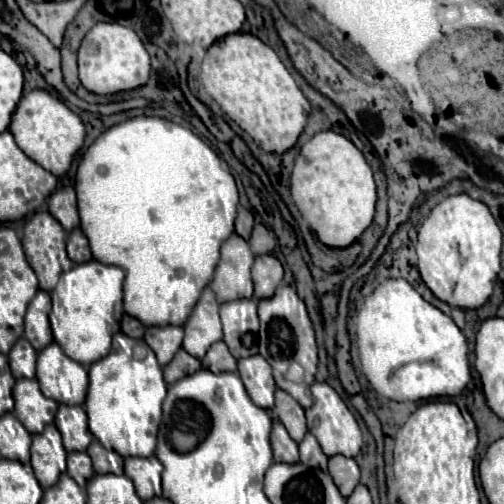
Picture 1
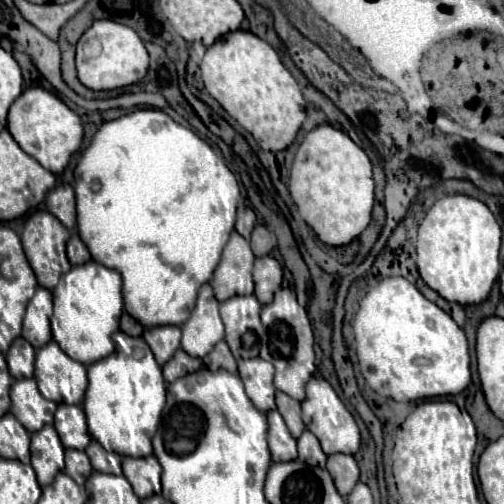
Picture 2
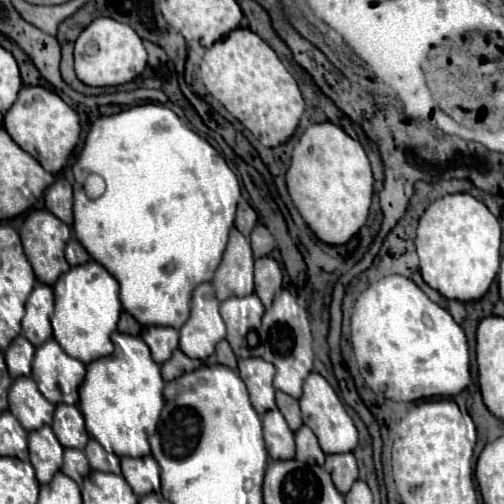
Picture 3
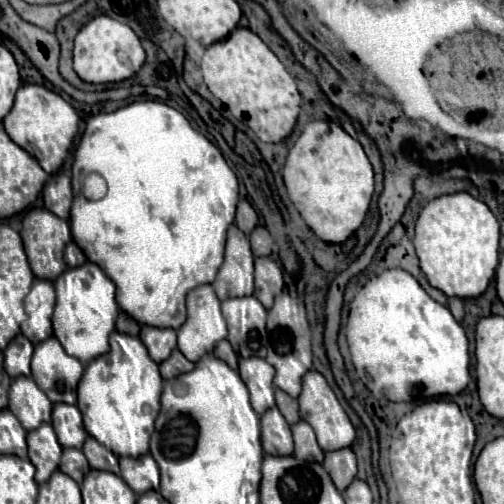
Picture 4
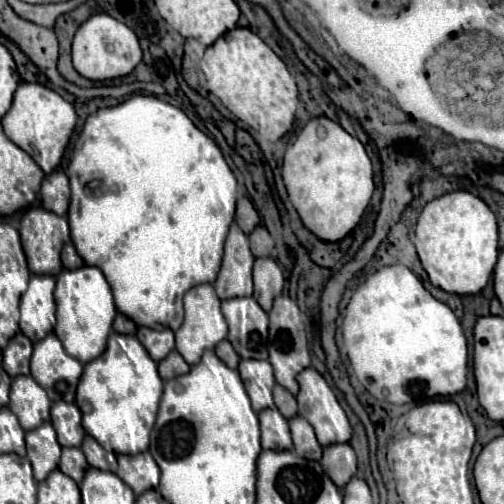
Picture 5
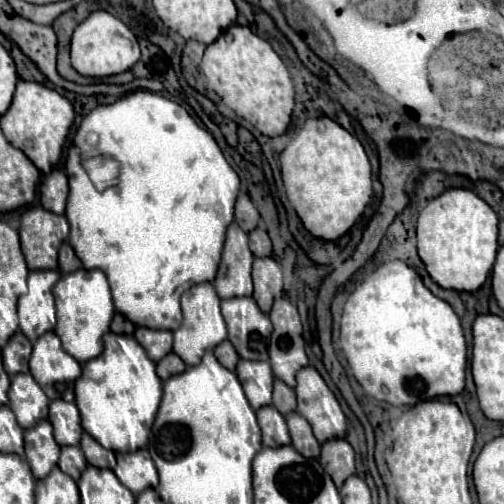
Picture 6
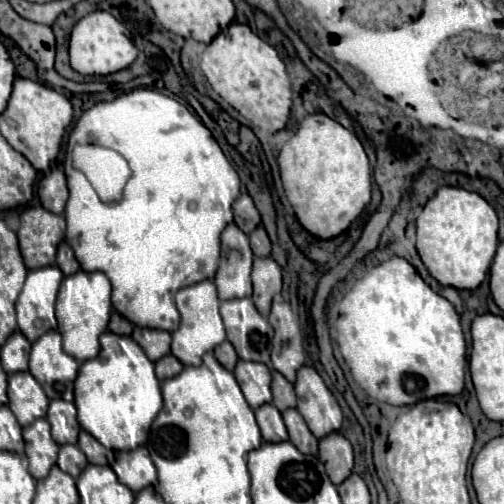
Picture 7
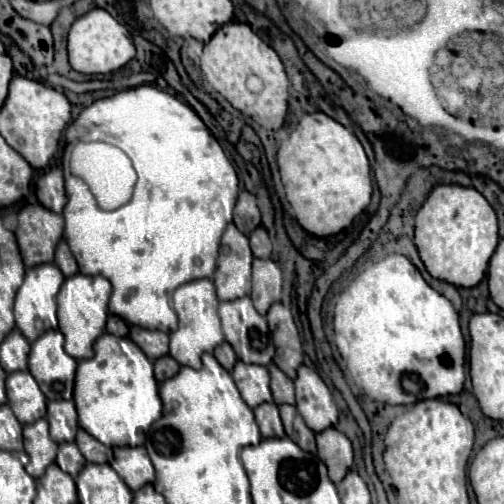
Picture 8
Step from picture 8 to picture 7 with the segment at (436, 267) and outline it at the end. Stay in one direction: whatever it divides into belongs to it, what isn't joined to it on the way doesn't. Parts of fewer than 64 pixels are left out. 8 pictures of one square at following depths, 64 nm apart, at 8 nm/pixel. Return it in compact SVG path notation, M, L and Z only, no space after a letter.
M444 186L430 198L416 218L416 248L428 272L442 284L458 290L474 290L486 278L494 260L499 219L496 211L482 196L464 188Z

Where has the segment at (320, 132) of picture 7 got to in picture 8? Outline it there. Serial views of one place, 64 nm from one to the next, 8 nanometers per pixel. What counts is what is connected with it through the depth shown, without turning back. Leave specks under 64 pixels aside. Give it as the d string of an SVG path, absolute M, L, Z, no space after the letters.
M324 112L304 114L296 130L278 150L282 184L294 216L314 236L334 236L348 228L370 204L371 166L358 138Z

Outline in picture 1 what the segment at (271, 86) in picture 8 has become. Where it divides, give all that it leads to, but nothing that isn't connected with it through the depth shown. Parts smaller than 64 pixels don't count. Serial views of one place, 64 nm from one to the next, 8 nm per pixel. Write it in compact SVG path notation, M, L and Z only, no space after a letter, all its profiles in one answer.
M242 28L208 48L202 62L202 84L220 108L248 132L264 152L284 154L290 150L308 122L310 102L284 68L278 54Z

